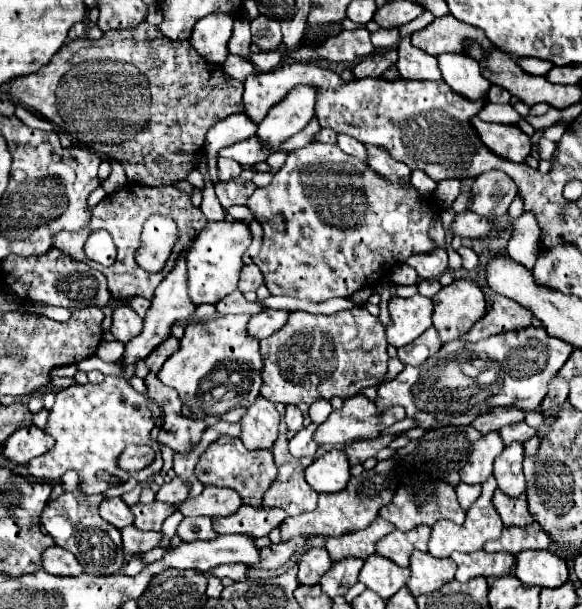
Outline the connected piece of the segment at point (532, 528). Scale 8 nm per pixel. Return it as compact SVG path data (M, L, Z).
M533 523L527 527L505 527L497 541L485 543L485 551L505 551L517 555L521 549L547 549L549 543L549 535Z

